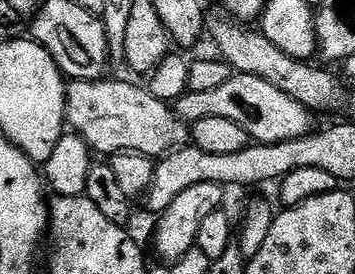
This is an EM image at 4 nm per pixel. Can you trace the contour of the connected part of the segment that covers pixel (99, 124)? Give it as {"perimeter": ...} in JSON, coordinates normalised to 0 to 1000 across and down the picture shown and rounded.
{"perimeter":[[[211,292],[189,321],[186,456],[237,504],[270,566],[366,555],[445,584],[530,529],[530,449],[510,442],[473,376],[442,365],[423,325],[400,328],[369,299],[301,296]]]}

